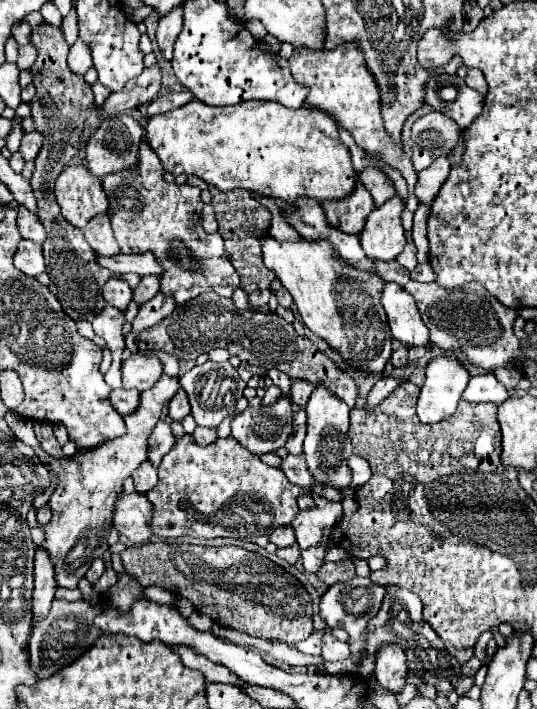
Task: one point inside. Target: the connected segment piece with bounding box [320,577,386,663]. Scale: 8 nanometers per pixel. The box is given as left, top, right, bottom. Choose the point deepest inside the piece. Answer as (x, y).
(350, 605)

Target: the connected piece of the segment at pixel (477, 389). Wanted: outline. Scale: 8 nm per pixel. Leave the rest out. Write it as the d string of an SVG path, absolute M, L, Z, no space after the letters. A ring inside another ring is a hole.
M486 373L486 375L472 377L462 397L470 403L490 401L490 403L500 405L502 401L506 401L510 397L510 393L506 391L506 387L502 383L496 381L496 377L492 373Z

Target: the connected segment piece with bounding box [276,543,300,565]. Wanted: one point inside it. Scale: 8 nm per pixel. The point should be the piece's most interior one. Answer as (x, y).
(290, 554)

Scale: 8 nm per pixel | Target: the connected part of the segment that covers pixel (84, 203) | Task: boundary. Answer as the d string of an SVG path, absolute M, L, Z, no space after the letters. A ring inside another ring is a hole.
M68 165L56 179L54 189L62 215L74 227L84 227L94 215L108 213L110 203L102 181L92 177L84 165Z

